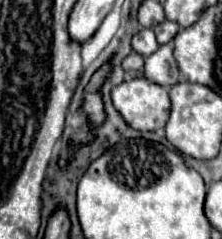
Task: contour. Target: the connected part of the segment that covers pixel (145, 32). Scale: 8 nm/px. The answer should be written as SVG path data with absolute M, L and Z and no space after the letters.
M142 29L138 31L134 37L132 37L132 47L136 53L148 57L152 55L156 49L158 49L158 41L154 37L154 31L152 29Z

